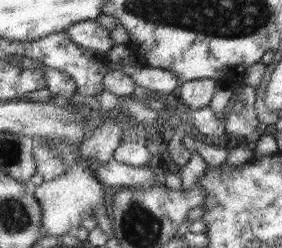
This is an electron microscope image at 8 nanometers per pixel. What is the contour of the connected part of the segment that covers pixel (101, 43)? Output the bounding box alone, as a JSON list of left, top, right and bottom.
[64,20,114,56]

